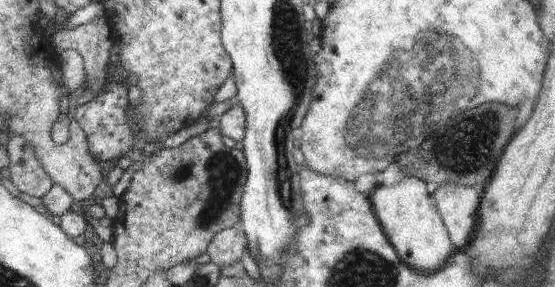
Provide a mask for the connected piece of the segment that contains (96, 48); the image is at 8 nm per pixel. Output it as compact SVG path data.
M100 16L90 21L90 23L79 25L71 30L62 30L52 37L53 45L58 53L62 55L63 51L74 50L80 53L85 63L85 81L84 92L80 98L81 103L89 102L94 99L98 93L103 92L106 78L108 63L113 60L110 54L110 48L114 44L114 38L109 21L106 16Z

